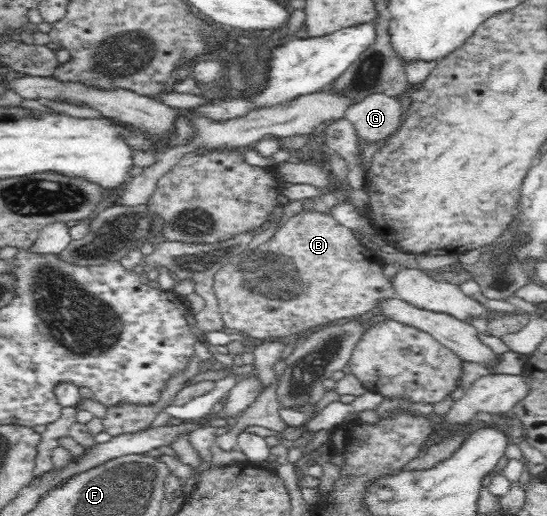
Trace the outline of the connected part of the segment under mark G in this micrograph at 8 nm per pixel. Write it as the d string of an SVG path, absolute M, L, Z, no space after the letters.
M375 93L346 109L346 119L359 139L383 141L401 125L401 105L397 98Z

